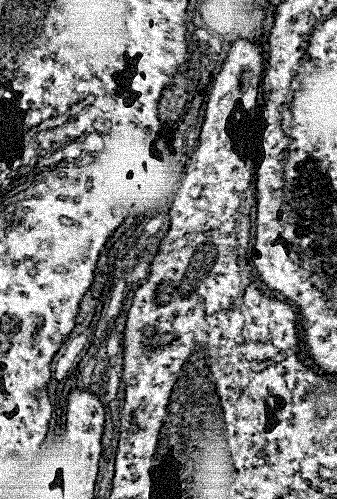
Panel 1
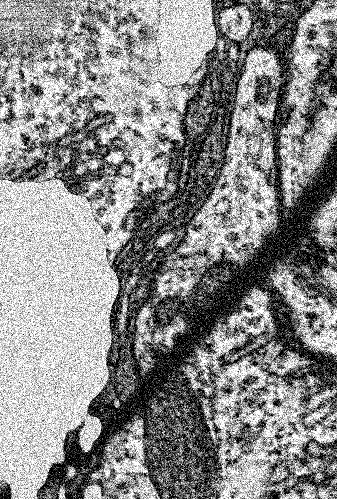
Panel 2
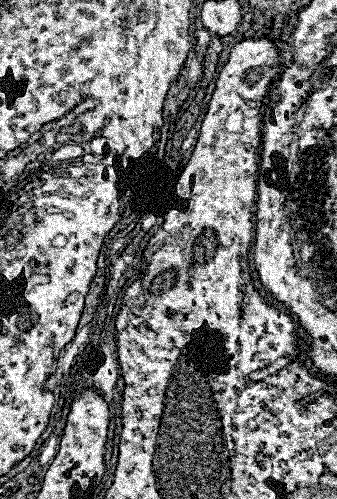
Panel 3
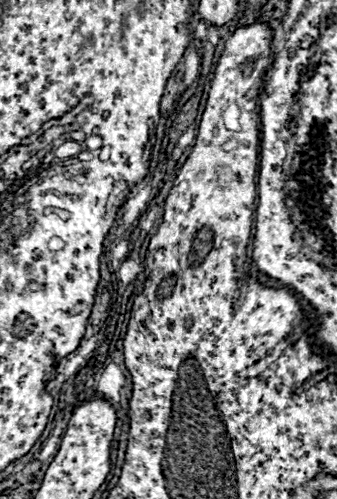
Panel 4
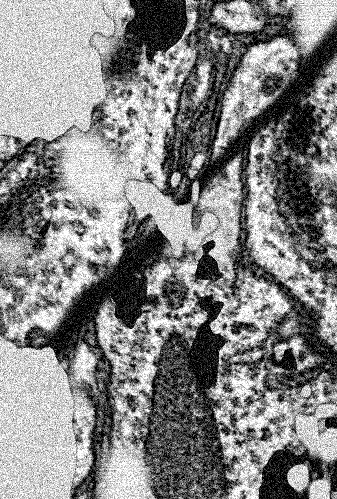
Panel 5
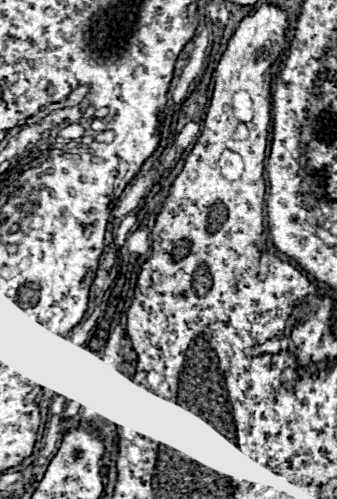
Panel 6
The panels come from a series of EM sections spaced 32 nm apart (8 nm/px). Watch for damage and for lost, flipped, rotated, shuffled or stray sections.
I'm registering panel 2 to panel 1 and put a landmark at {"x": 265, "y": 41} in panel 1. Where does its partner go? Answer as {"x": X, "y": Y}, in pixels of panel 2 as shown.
{"x": 280, "y": 53}

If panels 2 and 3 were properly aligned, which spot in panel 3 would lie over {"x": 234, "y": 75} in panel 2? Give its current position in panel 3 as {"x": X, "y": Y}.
{"x": 216, "y": 65}

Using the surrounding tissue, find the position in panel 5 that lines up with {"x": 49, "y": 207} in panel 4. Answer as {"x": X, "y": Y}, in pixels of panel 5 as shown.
{"x": 62, "y": 219}

